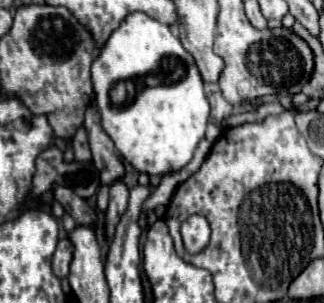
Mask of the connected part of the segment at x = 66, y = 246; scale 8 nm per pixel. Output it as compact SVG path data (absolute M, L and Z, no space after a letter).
M62 238L56 246L54 256L52 256L52 272L58 278L66 278L68 268L70 268L70 260L72 260L72 244L68 242L68 238Z

